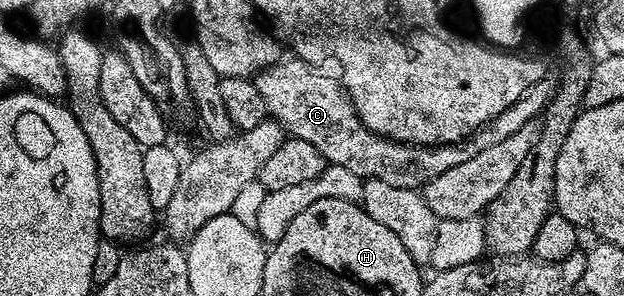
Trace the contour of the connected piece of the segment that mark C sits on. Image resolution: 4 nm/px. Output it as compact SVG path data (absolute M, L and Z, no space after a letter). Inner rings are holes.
M297 56L289 57L273 62L253 79L256 88L260 88L260 96L264 96L267 115L280 123L289 137L308 140L308 144L312 144L312 148L316 148L329 165L348 168L364 180L375 178L395 188L416 191L421 191L428 180L436 180L440 172L448 172L448 168L456 168L456 164L472 160L472 156L484 152L484 148L500 144L500 140L512 136L518 129L524 128L524 124L535 121L558 87L558 78L554 76L536 80L536 84L529 86L516 104L504 108L498 118L480 127L475 134L469 134L465 140L446 142L443 146L414 146L410 142L393 142L391 138L372 132L354 111L337 77L329 78L321 74L317 65L304 62Z

